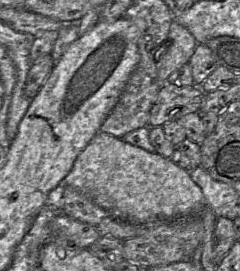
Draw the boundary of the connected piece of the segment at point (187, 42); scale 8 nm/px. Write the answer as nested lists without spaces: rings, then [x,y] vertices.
[[[174,17],[167,43],[158,47],[162,49],[166,46],[165,52],[156,61],[158,79],[163,86],[168,83],[167,80],[174,71],[189,62],[197,45],[194,36]]]

